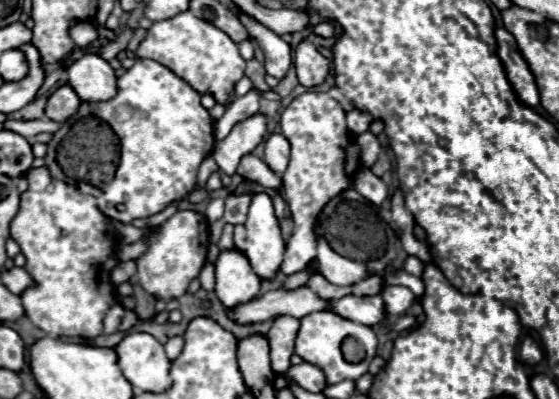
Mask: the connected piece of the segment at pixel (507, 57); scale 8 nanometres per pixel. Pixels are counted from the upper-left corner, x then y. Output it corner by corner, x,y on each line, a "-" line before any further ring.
497,27
495,39
499,49
499,59
503,61
503,69
507,69
507,81
511,81
511,87
515,89
515,93
519,93
519,101
535,109
539,105
539,91
525,59
517,49
515,37
507,29

